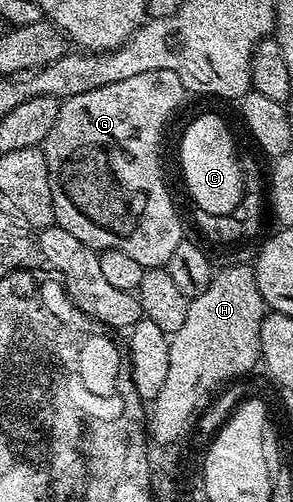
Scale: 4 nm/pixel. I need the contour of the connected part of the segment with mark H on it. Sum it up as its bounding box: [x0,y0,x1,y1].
[147,264,267,441]

